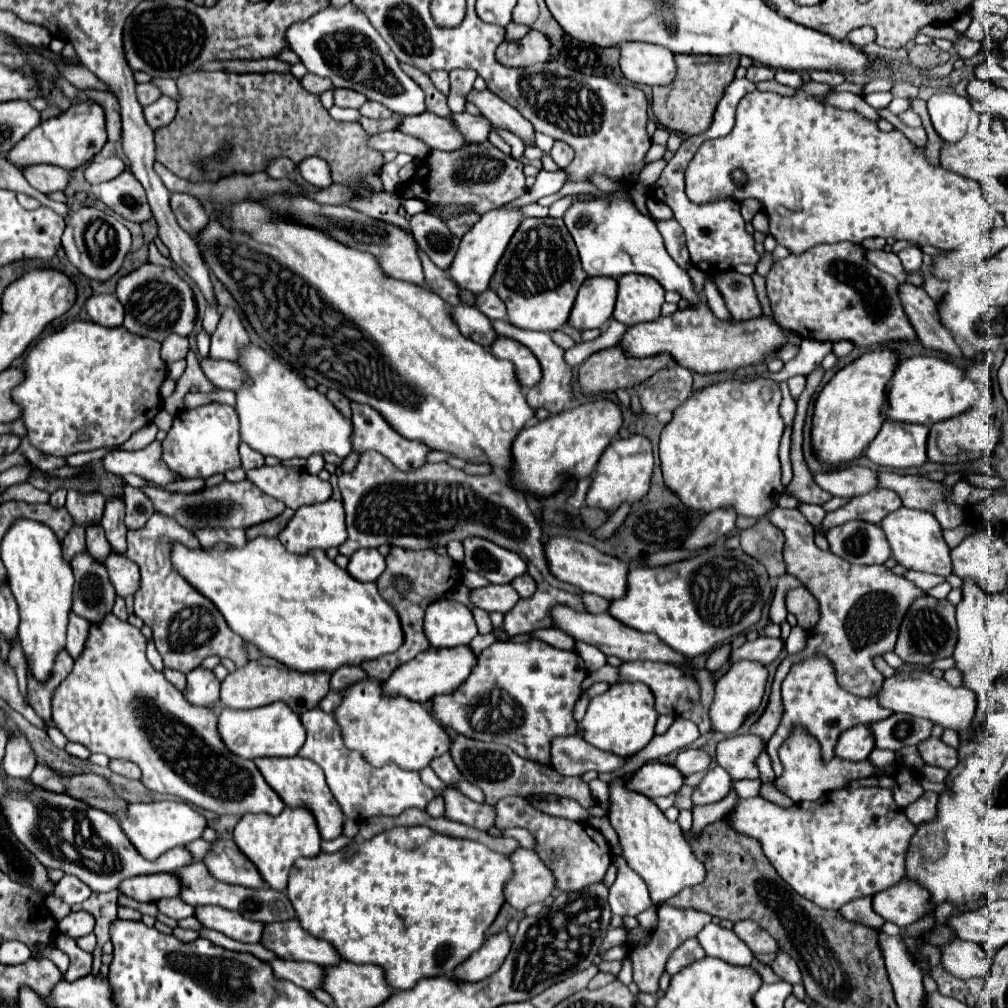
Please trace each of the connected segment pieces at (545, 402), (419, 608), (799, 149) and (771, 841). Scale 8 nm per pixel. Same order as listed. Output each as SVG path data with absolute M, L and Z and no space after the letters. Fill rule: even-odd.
M494 320L494 330L502 336L508 336L512 340L518 340L520 344L524 344L526 348L530 348L534 352L534 356L538 358L540 366L542 366L542 380L530 388L526 392L526 400L528 404L536 410L536 408L546 408L550 414L558 414L564 410L564 404L572 400L572 390L570 390L570 380L572 380L572 372L564 362L564 350L560 346L556 346L550 338L548 332L534 332L534 330L522 330L522 328L514 328L508 320Z
M398 546L390 548L390 554L386 556L386 570L376 580L376 586L378 586L380 596L386 602L390 602L394 606L394 610L398 612L398 618L400 618L400 624L402 624L402 632L404 632L404 644L402 644L402 648L398 648L398 652L394 652L390 656L380 656L378 660L370 660L370 664L362 664L362 670L370 678L384 682L384 680L390 678L390 674L400 664L416 658L420 652L430 648L430 642L426 640L424 630L422 630L424 610L432 602L444 598L444 594L456 586L456 572L458 570L456 570L454 560L448 554L438 556L432 548L420 551L404 550L404 548L398 548ZM396 578L408 578L410 580L410 588L408 590L398 590L396 584L394 584Z
M814 80L804 82L794 96L760 90L744 96L738 104L732 132L718 140L706 140L690 160L684 176L690 202L706 204L724 198L742 202L756 198L770 222L770 234L778 244L788 248L790 254L802 254L812 246L844 240L860 244L876 236L892 236L896 240L912 240L918 246L930 244L940 250L954 250L968 238L992 230L996 212L986 202L978 182L966 180L940 166L930 166L922 154L924 150L916 150L898 130L882 132L876 122L854 110L826 106L824 100L832 92L832 86L818 84L820 82ZM736 168L742 168L750 178L744 188L738 188L730 178Z
M844 788L824 794L816 802L800 802L792 808L780 808L760 796L738 800L726 816L728 826L744 836L756 838L770 864L782 880L790 884L802 898L826 910L838 910L842 904L878 894L906 876L906 848L916 826L906 818L904 810L896 806L892 792L886 788Z

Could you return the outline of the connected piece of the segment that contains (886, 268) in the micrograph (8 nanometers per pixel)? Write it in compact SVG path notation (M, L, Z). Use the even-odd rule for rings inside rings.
M878 250L878 252L868 252L866 258L880 268L882 272L894 276L900 283L906 283L907 273L905 272L900 259L894 252L886 252L886 250Z

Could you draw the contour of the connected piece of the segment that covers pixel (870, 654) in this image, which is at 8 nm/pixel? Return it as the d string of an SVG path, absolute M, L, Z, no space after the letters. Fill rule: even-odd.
M774 508L770 512L770 522L778 526L784 532L784 562L788 568L788 574L796 576L804 586L814 594L814 598L820 602L820 622L808 632L808 646L794 656L788 656L778 666L778 672L772 682L772 692L768 706L760 720L750 728L752 734L760 736L762 740L768 740L784 714L782 698L780 698L780 686L790 668L796 662L802 662L810 656L826 656L834 664L838 686L846 692L868 698L876 696L882 688L884 676L874 668L872 658L880 656L888 650L894 650L896 638L898 638L898 626L914 602L914 598L922 596L924 592L918 590L910 580L904 576L892 574L886 566L854 566L838 556L832 556L832 552L823 551L814 544L814 526L806 520L800 510L784 510Z

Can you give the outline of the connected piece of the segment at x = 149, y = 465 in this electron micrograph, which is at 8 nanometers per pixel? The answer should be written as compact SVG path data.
M156 440L136 452L112 450L110 454L106 454L102 458L102 464L104 464L106 472L112 472L116 476L138 474L156 484L168 484L168 482L176 480L176 474L166 468L166 464L162 460L162 446Z

